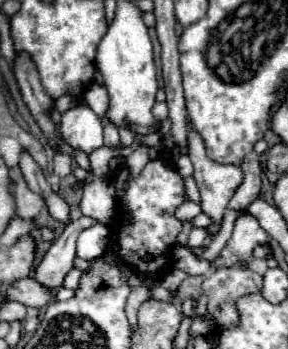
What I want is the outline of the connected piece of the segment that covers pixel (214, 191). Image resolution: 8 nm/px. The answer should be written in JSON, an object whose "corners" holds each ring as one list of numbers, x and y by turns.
{"corners":[[187,124,187,132,189,132,189,136,187,136,187,154,189,154,189,158,191,158,193,166,195,166,193,178,195,178,195,182,199,186,199,192,201,192,201,208,213,220,207,230,211,234,215,234,215,232,219,232,219,226,221,226,221,220,223,220,223,212,225,212,229,200,233,198,235,190,243,182,243,170,239,166,235,166,235,164,217,164,215,160,209,160,209,156,205,152,205,142,201,140,201,136,197,136,197,130,191,124]]}

